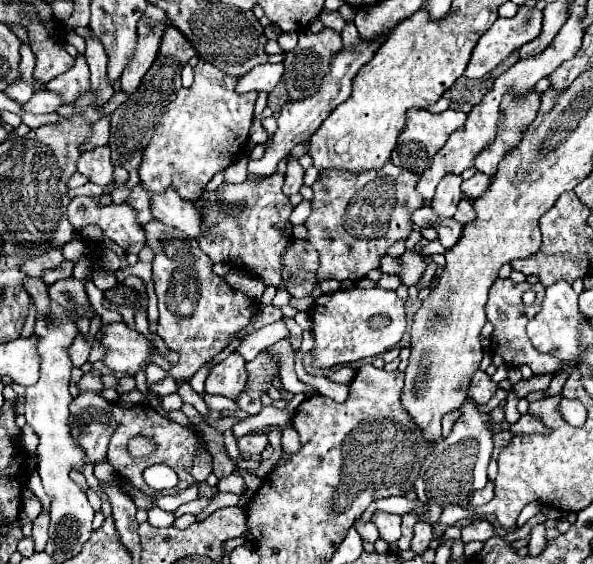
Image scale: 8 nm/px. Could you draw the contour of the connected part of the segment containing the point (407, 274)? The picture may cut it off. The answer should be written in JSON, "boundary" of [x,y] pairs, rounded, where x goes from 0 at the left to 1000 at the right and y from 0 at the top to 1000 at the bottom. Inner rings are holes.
{"boundary":[[[691,443],[691,447],[681,447],[678,454],[675,454],[675,465],[678,465],[678,486],[675,486],[675,496],[678,496],[678,504],[681,507],[695,507],[695,504],[702,504],[705,500],[705,493],[715,486],[715,479],[718,479],[718,465],[712,461],[712,454],[705,450],[705,447],[698,447],[698,443]]]}

